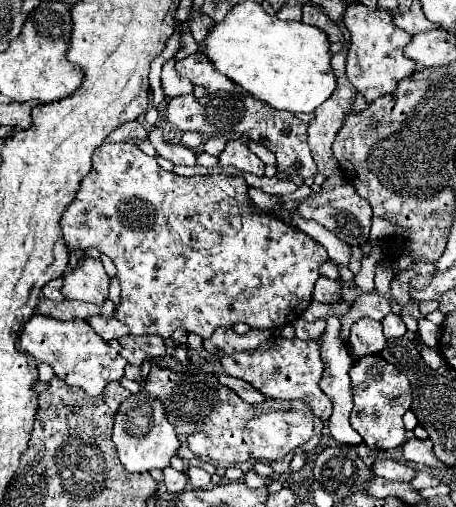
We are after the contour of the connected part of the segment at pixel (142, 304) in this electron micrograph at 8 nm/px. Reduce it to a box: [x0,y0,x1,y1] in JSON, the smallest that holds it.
[63,142,327,340]

